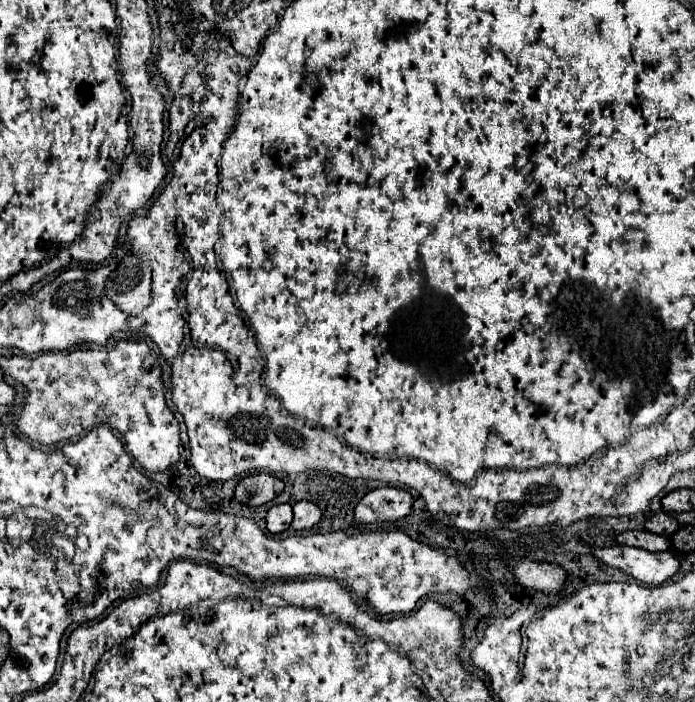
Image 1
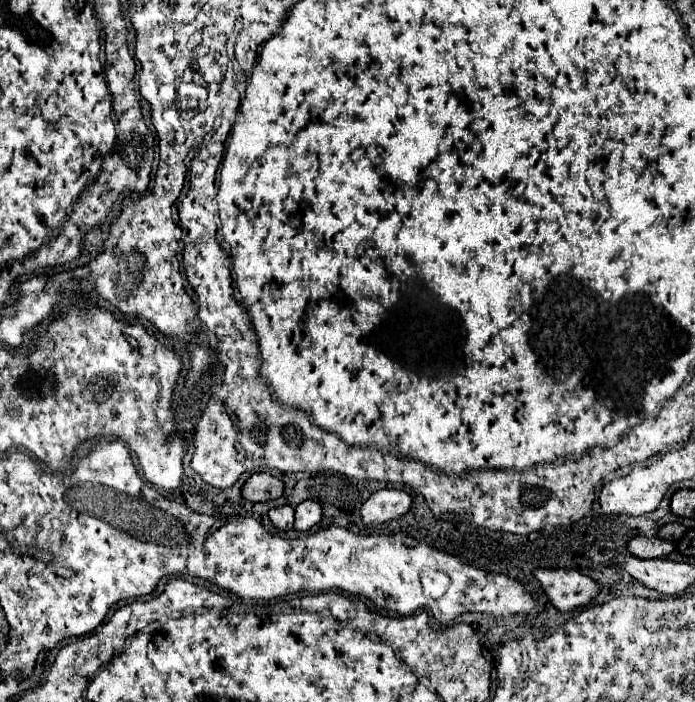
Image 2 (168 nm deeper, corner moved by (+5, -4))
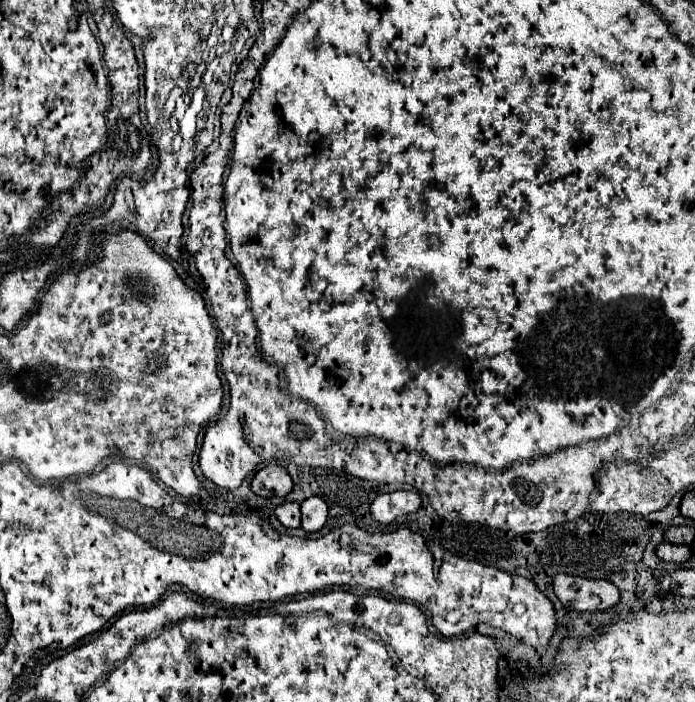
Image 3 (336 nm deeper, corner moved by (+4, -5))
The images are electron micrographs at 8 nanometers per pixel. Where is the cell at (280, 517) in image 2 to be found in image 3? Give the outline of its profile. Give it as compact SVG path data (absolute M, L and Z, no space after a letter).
M282 503L276 507L274 513L284 527L300 527L300 505L298 503Z

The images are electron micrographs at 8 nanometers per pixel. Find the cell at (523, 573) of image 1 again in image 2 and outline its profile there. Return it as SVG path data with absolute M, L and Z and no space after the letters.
M535 570L533 574L543 586L551 604L561 612L569 612L589 604L599 592L597 582L589 576L579 574L577 570Z

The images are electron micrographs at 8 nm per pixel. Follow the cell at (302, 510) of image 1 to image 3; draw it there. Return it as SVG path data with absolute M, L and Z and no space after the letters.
M308 497L302 503L302 529L308 533L320 531L328 517L328 505L322 497Z

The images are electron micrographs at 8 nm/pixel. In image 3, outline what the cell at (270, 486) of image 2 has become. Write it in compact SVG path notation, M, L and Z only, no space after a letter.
M268 465L254 475L252 491L260 497L284 497L292 491L292 479L284 467Z

